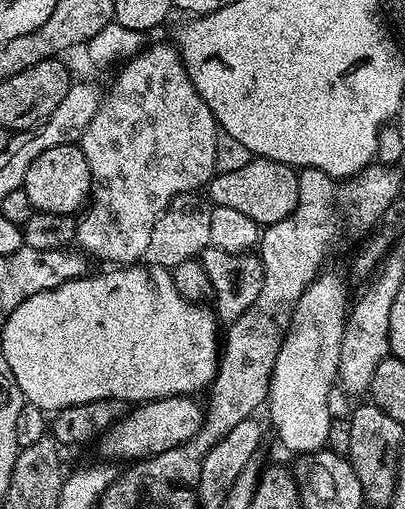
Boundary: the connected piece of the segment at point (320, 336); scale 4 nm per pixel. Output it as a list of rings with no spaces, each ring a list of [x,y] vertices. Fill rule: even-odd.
[[[326,270],[324,273],[314,279],[313,284],[303,293],[303,297],[299,297],[299,301],[295,305],[295,313],[291,317],[291,325],[289,331],[285,334],[283,345],[279,349],[279,357],[275,357],[275,369],[271,373],[271,381],[269,382],[269,397],[267,400],[267,411],[269,407],[269,419],[273,422],[273,427],[277,430],[277,439],[289,451],[297,451],[298,456],[311,455],[314,451],[320,451],[328,444],[329,441],[329,425],[331,418],[327,409],[327,397],[331,393],[331,389],[338,382],[337,370],[339,369],[339,345],[343,341],[343,329],[345,328],[345,316],[347,314],[347,302],[345,303],[345,283],[336,275],[335,272]]]

